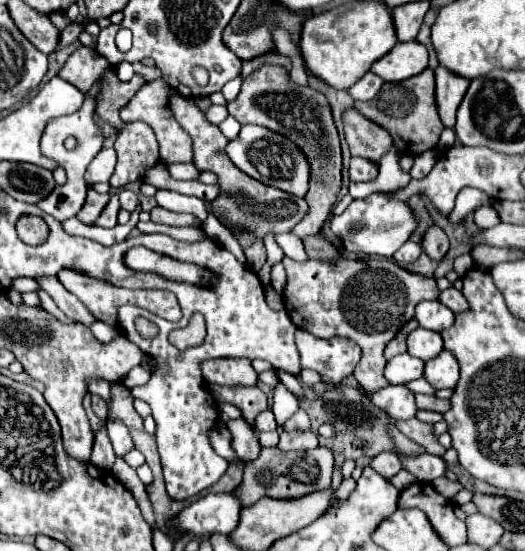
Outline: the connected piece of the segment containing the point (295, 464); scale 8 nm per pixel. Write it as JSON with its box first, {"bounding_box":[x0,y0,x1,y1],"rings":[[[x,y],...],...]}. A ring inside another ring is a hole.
{"bounding_box":[233,447,333,507],"rings":[[[261,447],[261,453],[255,461],[245,463],[245,473],[241,485],[233,491],[239,499],[241,507],[251,507],[263,497],[271,499],[297,499],[317,491],[327,491],[331,487],[333,473],[333,453],[325,447],[317,447],[311,451],[281,451],[277,447]]]}

